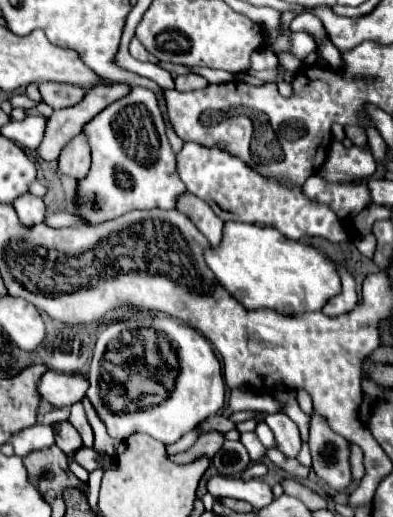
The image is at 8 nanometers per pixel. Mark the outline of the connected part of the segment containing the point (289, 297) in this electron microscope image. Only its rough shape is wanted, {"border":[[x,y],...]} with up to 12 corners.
{"border":[[225,223],[207,265],[247,309],[321,311],[333,259]]}

